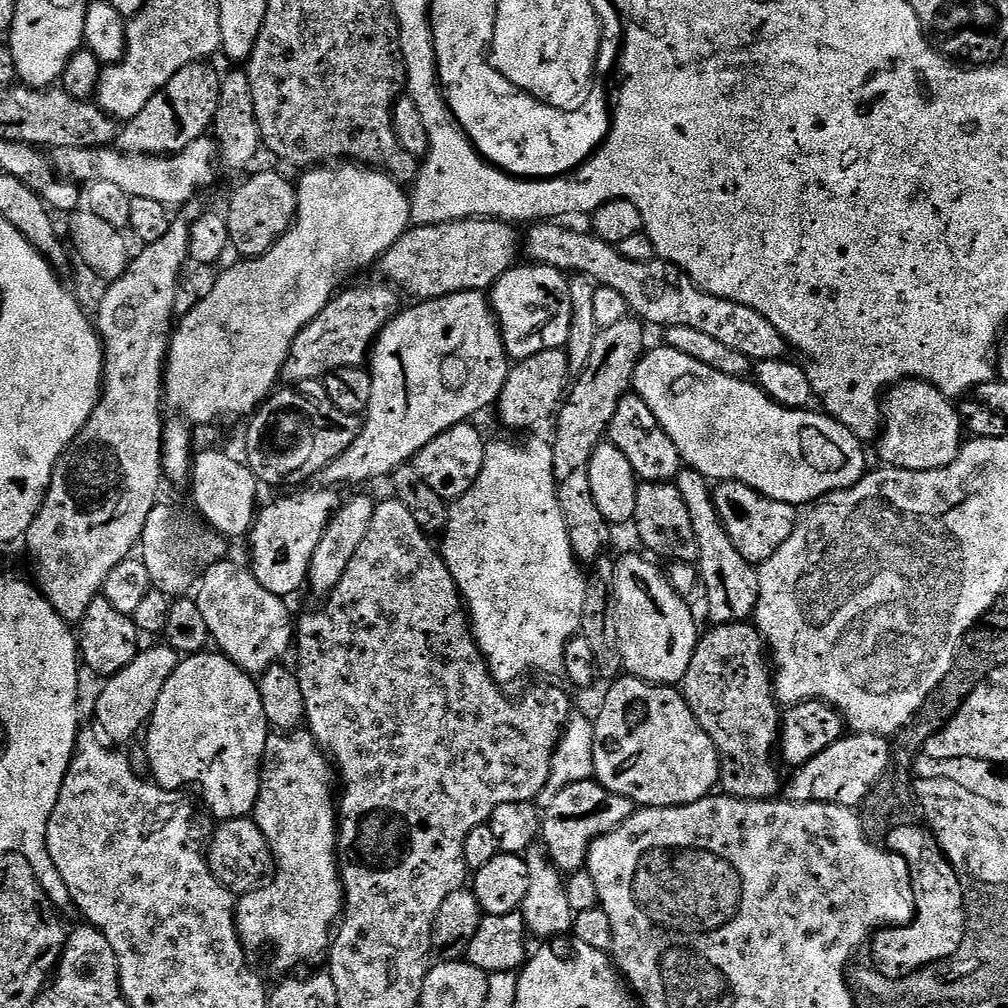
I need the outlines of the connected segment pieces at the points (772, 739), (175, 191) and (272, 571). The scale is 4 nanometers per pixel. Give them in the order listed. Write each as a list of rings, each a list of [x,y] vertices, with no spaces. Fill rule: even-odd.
[[[733,622],[709,627],[709,632],[696,641],[696,652],[692,656],[690,666],[682,681],[684,700],[696,715],[696,720],[706,730],[706,734],[714,742],[716,751],[720,753],[719,787],[729,796],[737,800],[770,800],[781,791],[782,780],[776,773],[776,764],[772,761],[772,752],[777,751],[782,720],[776,716],[778,704],[771,686],[770,672],[766,670],[764,660],[766,644],[755,627],[744,622]]]
[[[201,138],[190,142],[186,150],[172,156],[135,156],[133,152],[106,148],[57,148],[51,153],[52,167],[63,179],[80,186],[106,182],[118,186],[132,199],[151,198],[169,206],[184,204],[192,200],[203,188],[208,188],[216,180],[218,168],[218,145],[215,139]]]
[[[328,486],[317,489],[317,492],[300,492],[297,496],[284,496],[274,501],[265,512],[263,509],[250,533],[250,571],[262,587],[270,590],[270,594],[289,598],[308,584],[314,550],[318,550],[318,542],[322,542],[325,530],[342,504],[342,499],[336,493],[339,491]]]

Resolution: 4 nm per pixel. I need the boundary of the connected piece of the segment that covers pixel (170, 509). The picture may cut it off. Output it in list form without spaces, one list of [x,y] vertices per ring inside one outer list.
[[[160,502],[147,519],[140,558],[150,573],[153,589],[169,598],[179,598],[197,585],[205,569],[227,557],[227,545],[227,539],[208,527],[193,511]]]

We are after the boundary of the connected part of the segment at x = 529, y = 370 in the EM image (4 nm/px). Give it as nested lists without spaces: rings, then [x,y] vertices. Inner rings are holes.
[[[555,348],[513,363],[500,391],[500,420],[508,428],[536,428],[543,420],[551,421],[565,399],[568,380],[567,351]],[[565,386],[565,388],[564,388]]]

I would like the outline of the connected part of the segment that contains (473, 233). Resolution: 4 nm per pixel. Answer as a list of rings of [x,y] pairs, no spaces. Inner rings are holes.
[[[473,218],[470,220],[451,220],[445,224],[422,224],[409,227],[394,246],[384,253],[378,261],[378,269],[389,285],[395,286],[405,297],[416,296],[417,301],[437,300],[459,292],[484,292],[491,289],[502,274],[517,263],[517,229],[500,218]]]

